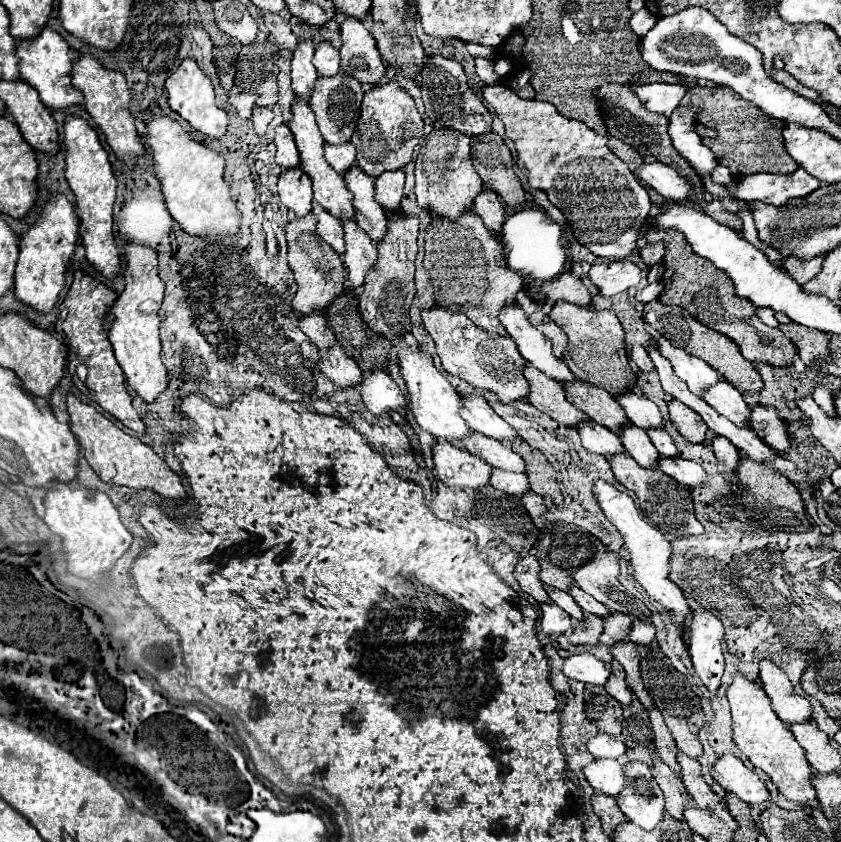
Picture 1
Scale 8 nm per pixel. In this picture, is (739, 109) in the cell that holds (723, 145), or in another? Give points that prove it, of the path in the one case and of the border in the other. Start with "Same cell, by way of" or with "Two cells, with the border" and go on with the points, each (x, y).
Same cell, by way of (722, 130)

